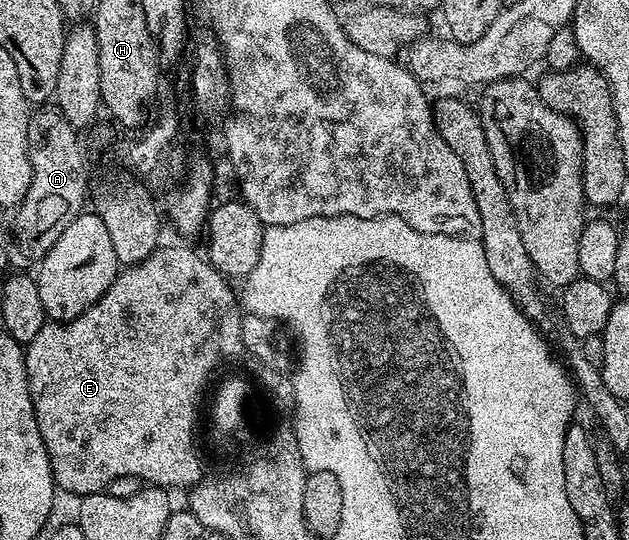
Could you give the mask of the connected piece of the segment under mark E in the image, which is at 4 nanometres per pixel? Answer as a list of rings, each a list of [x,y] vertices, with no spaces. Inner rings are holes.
[[[162,244],[141,262],[122,268],[102,297],[95,303],[91,303],[91,307],[87,307],[83,315],[78,316],[81,321],[75,319],[64,323],[46,323],[39,331],[39,335],[35,335],[35,339],[31,339],[29,344],[24,346],[25,370],[27,375],[33,373],[33,381],[28,381],[29,394],[33,400],[33,413],[35,416],[41,413],[37,426],[39,431],[45,429],[43,443],[49,441],[47,455],[53,468],[53,484],[58,490],[66,489],[69,493],[77,493],[76,495],[99,493],[101,490],[97,485],[101,486],[101,473],[105,473],[105,469],[109,469],[109,473],[119,473],[121,476],[125,476],[125,469],[129,469],[129,475],[137,476],[142,483],[166,491],[173,489],[185,491],[196,485],[194,478],[197,477],[202,458],[198,456],[198,446],[195,444],[199,411],[193,407],[193,397],[201,401],[209,372],[224,357],[233,357],[243,349],[238,338],[239,325],[243,316],[238,294],[224,275],[214,265],[210,265],[200,252],[198,253],[185,245]],[[149,349],[157,349],[157,353],[165,353],[165,357],[169,357],[169,369],[153,369],[153,365],[149,365]],[[121,389],[137,389],[137,393],[121,393]]]

